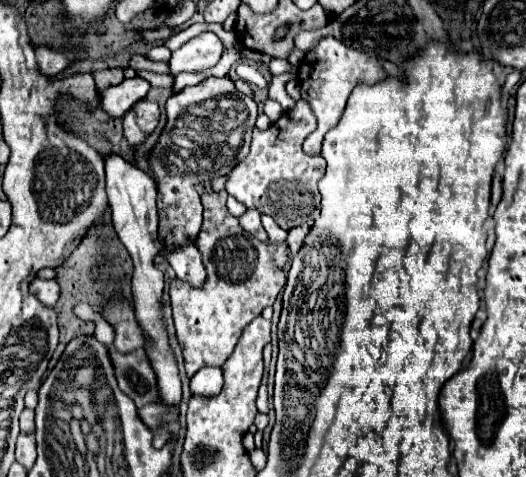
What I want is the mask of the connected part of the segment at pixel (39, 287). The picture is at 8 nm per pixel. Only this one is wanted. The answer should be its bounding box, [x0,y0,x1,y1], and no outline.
[32,278,60,306]

